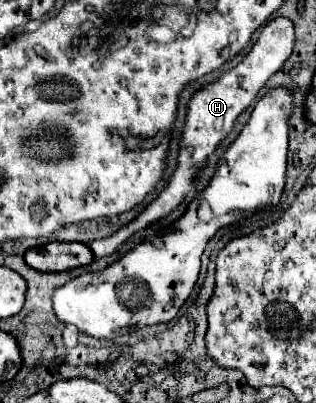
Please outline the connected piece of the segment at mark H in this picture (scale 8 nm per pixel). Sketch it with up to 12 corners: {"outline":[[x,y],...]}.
{"outline":[[272,19],[250,53],[196,91],[186,107],[178,167],[158,197],[94,257],[170,215],[206,157],[280,71],[294,25]]}

